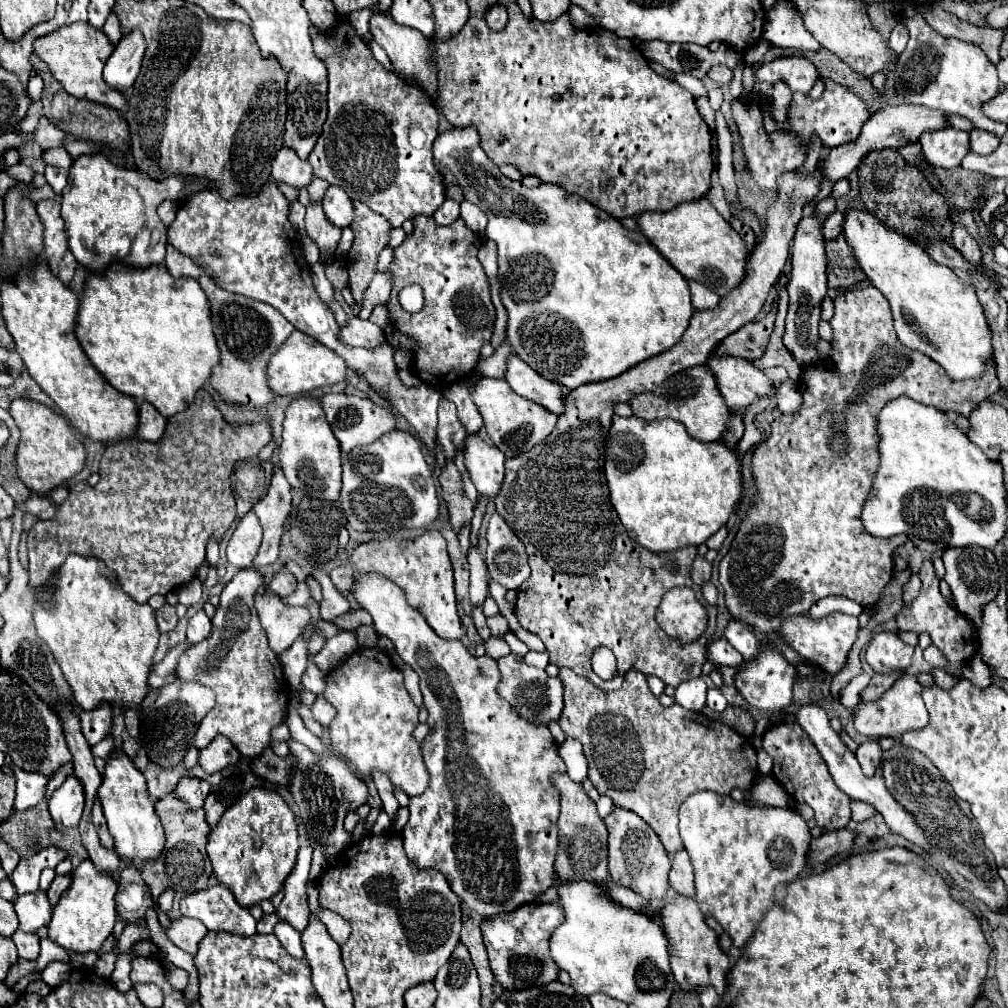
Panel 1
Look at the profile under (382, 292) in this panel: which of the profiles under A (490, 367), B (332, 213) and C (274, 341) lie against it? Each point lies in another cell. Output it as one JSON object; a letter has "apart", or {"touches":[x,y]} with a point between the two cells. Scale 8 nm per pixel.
{"A":"apart","B":"apart","C":"apart"}

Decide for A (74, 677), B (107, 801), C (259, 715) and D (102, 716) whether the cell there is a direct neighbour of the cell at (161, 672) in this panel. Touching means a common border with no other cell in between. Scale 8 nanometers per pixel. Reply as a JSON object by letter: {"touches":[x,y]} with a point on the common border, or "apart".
{"A":{"touches":[148,677]},"B":"apart","C":{"touches":[178,661]},"D":"apart"}

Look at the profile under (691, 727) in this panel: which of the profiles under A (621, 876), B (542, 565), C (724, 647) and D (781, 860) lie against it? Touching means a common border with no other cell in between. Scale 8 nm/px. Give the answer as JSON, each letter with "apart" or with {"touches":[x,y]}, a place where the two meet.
{"A":{"touches":[648,824]},"B":{"touches":[596,685]},"C":"apart","D":{"touches":[682,803]}}

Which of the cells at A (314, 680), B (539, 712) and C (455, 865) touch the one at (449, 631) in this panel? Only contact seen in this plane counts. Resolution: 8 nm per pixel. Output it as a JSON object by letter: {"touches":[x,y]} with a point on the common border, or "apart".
{"A":"apart","B":"apart","C":{"touches":[406,602]}}

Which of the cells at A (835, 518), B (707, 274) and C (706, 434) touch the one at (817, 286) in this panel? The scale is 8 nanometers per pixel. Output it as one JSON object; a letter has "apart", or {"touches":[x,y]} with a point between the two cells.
{"A":{"touches":[812,363]},"B":"apart","C":"apart"}

